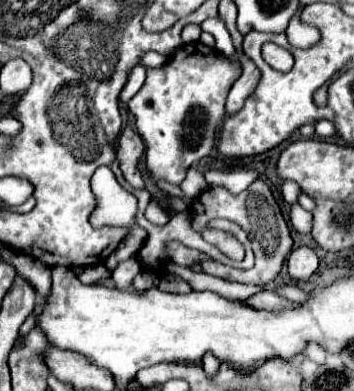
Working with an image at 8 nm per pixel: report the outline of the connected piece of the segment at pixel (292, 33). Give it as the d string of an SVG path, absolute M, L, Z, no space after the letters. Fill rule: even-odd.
M295 16L287 30L285 30L287 38L289 38L289 44L295 46L295 48L311 48L319 42L319 30L315 26L309 26L309 24L303 24L299 16Z

